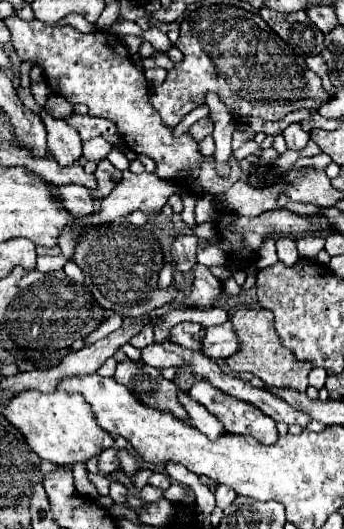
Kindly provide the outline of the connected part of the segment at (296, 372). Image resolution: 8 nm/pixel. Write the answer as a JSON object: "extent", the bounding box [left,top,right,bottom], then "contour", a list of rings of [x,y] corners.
{"extent":[227,309,311,391],"contour":[[[241,309],[231,317],[231,323],[241,339],[241,351],[227,359],[231,371],[253,373],[273,387],[293,387],[297,391],[307,389],[307,375],[311,371],[311,365],[309,361],[297,361],[293,351],[281,345],[273,327],[273,313],[269,313],[267,309]]]}

